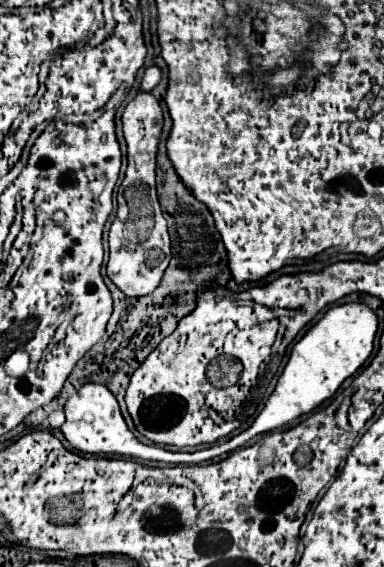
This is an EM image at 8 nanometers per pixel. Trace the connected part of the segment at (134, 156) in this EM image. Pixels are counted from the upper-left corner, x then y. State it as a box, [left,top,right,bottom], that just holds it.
[107,93,171,297]

